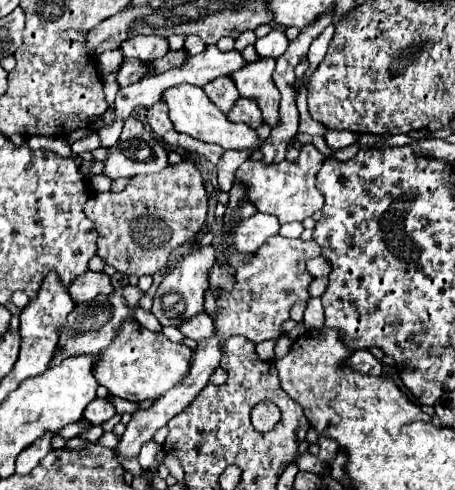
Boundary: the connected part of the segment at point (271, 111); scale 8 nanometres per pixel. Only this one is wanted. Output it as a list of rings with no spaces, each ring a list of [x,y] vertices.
[[[259,58],[255,62],[247,62],[241,70],[229,74],[241,96],[257,100],[263,118],[269,126],[273,126],[277,120],[281,100],[279,90],[275,88],[275,82],[271,78],[273,70],[275,70],[273,58]]]

